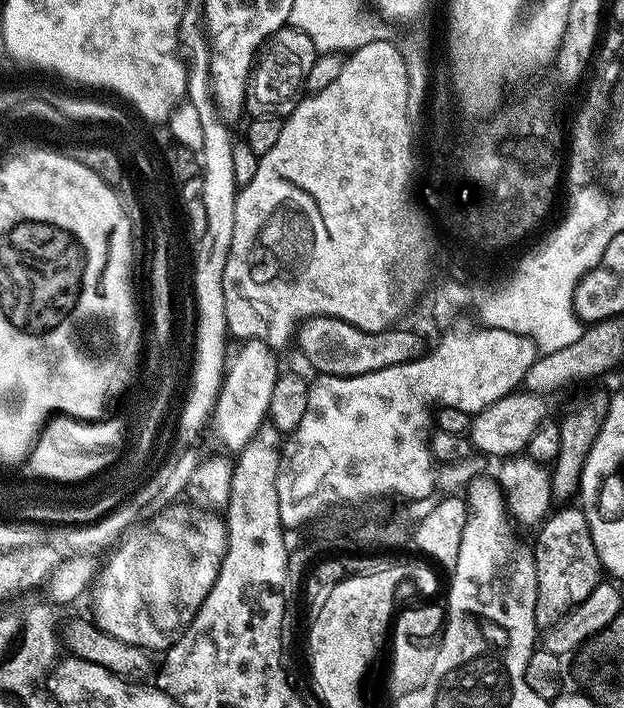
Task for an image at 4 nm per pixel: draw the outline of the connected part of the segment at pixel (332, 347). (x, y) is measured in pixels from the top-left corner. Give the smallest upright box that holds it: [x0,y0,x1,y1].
[296,316,426,376]

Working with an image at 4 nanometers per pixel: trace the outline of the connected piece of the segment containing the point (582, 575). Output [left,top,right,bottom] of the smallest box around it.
[532,507,602,630]

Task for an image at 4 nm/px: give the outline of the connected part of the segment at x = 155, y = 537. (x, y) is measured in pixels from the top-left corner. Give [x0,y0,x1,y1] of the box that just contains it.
[90,502,228,650]

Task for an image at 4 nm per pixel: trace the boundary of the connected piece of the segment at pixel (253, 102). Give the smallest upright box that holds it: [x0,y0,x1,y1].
[244,26,317,118]

